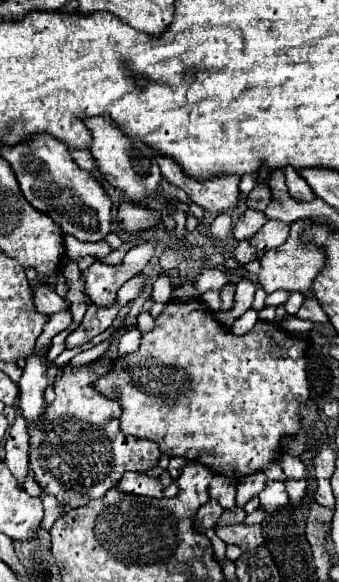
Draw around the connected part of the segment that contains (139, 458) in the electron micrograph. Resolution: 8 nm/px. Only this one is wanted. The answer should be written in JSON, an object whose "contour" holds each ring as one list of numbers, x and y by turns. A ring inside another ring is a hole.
{"contour":[[109,362,99,364,87,364,87,366,65,366,61,378,55,380,55,402,49,404,41,416,41,422,37,426,29,426,29,468,33,470,33,476,37,484,55,496,61,504,69,506,81,506,89,500,103,498,107,490,115,488,121,480,121,476,127,470,133,472,147,472,157,466,161,458,161,450,155,442,127,436,121,430,121,404,113,398,105,398,95,390,95,380,109,372]]}

